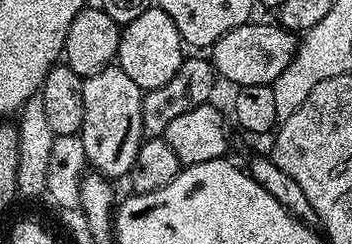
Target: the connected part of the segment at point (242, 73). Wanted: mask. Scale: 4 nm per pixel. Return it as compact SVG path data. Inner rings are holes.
M251 21L240 25L236 29L228 29L220 41L209 48L208 58L214 64L215 72L222 75L228 82L234 83L235 88L248 85L264 85L269 87L288 69L298 53L298 39L295 32L285 31L277 22L257 23Z

